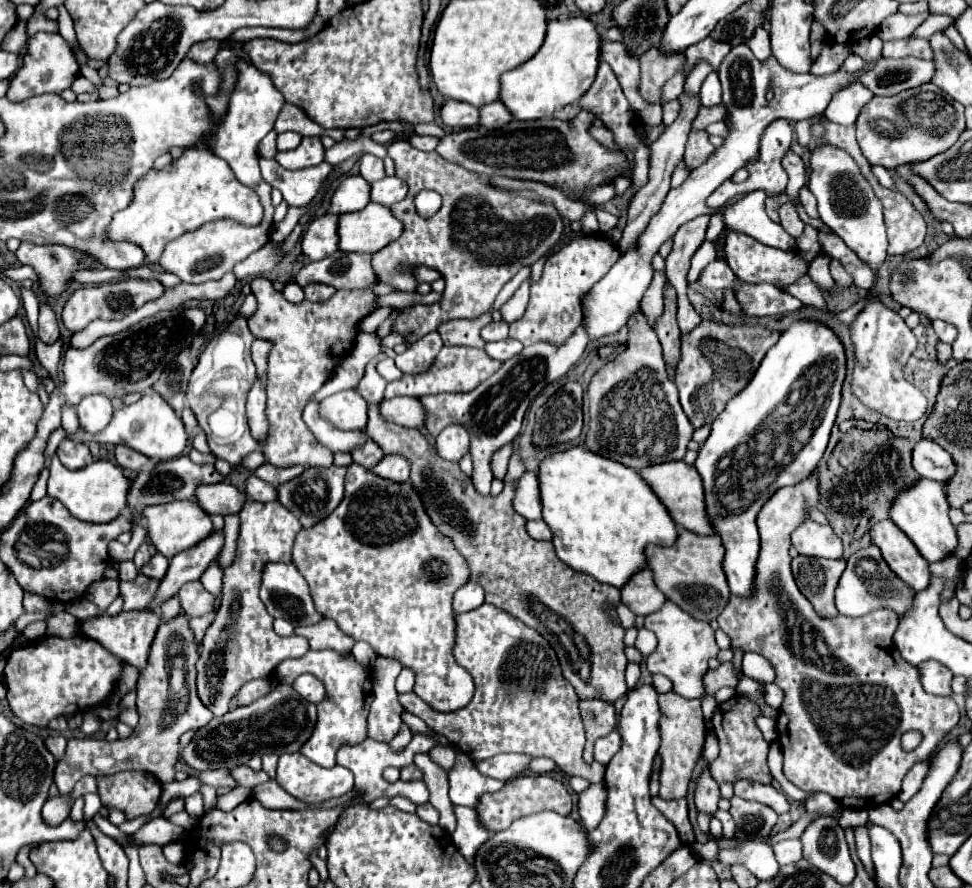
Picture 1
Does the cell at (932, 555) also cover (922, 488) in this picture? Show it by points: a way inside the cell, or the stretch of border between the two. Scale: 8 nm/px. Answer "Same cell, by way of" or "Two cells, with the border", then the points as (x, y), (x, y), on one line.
Same cell, by way of (930, 550)

